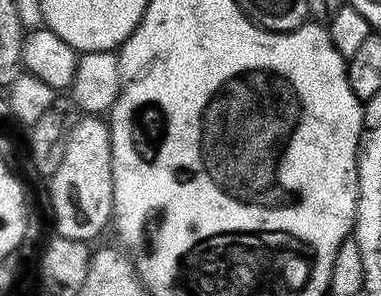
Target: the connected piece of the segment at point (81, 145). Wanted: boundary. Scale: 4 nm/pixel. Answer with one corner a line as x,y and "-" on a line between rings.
83,115
80,118
76,125
74,122
67,129
61,152
58,154
59,165
49,177
51,213
55,216
55,233
60,238
91,243
113,221
111,126
99,115

